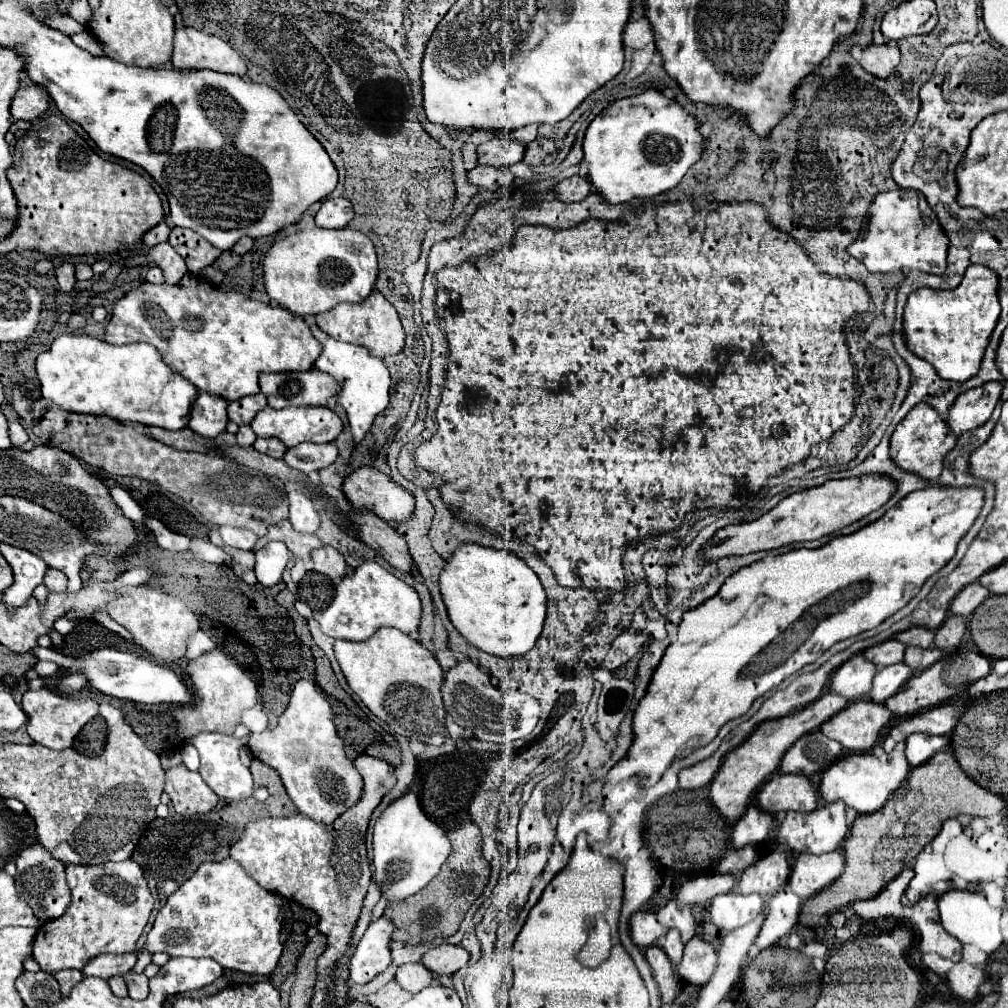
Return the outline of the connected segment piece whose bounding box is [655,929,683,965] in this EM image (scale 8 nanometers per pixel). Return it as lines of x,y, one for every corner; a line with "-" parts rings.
669,929
665,935
661,935
655,945
665,951
665,955
673,961
673,965
679,965
679,961
683,957
683,943
675,929

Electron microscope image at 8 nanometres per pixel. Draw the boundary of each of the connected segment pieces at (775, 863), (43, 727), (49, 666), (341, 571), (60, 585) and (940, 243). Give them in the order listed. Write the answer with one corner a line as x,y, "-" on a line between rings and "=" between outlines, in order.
769,853
749,865
739,877
737,891
743,895
759,893
763,897
775,895
789,877
789,863
785,853
=
41,687
39,691
27,691
23,695
21,709
27,715
27,733
35,743
41,743
49,749
67,749
71,747
75,735
85,727
85,723
97,715
99,703
93,699
73,699
49,687
=
39,661
39,663
35,665
35,671
37,671
41,677
51,677
51,675
59,673
61,667
59,667
57,663
53,663
53,661
=
329,545
315,549
315,553
311,553
311,561
313,561
313,569
317,573
323,573
323,575
331,577
333,581
339,581
347,571
345,569
347,563
345,563
343,555
=
47,569
47,573
45,573
45,587
49,589
49,591
55,591
55,593
61,593
61,591
65,591
67,589
67,577
65,577
65,573
59,573
57,569
=
911,189
883,191
875,195
867,209
867,221
857,239
847,247
847,253
863,261
871,273
889,273
903,269
919,269
923,273
941,275
945,271
949,239
943,233
935,213
927,205
923,193

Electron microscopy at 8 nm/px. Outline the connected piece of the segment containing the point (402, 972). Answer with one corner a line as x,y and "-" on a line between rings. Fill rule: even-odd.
405,963
397,969
395,981
409,993
419,993
433,983
433,973
423,963

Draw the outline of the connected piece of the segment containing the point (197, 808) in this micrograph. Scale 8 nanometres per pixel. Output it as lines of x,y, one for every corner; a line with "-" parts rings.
185,765
166,771
164,792
170,797
176,813
182,816
206,814
219,800
201,775
189,771

